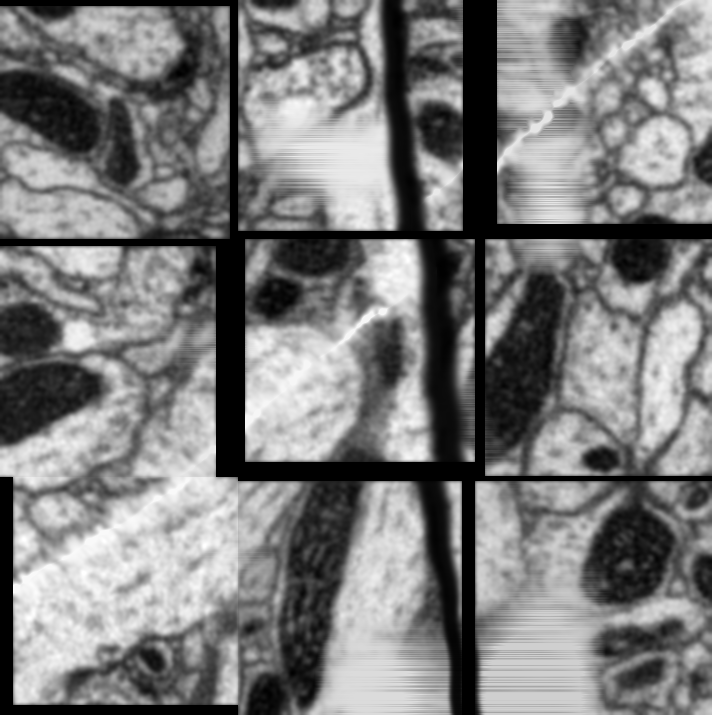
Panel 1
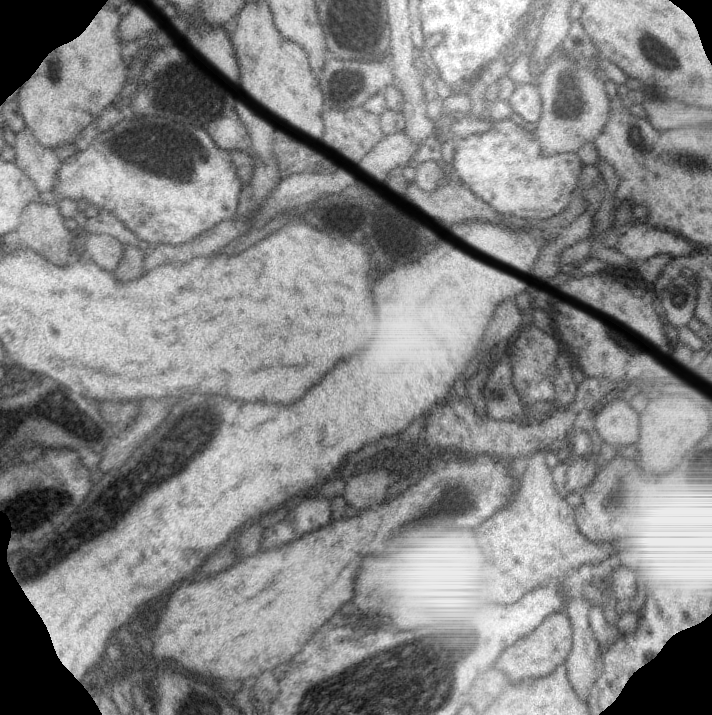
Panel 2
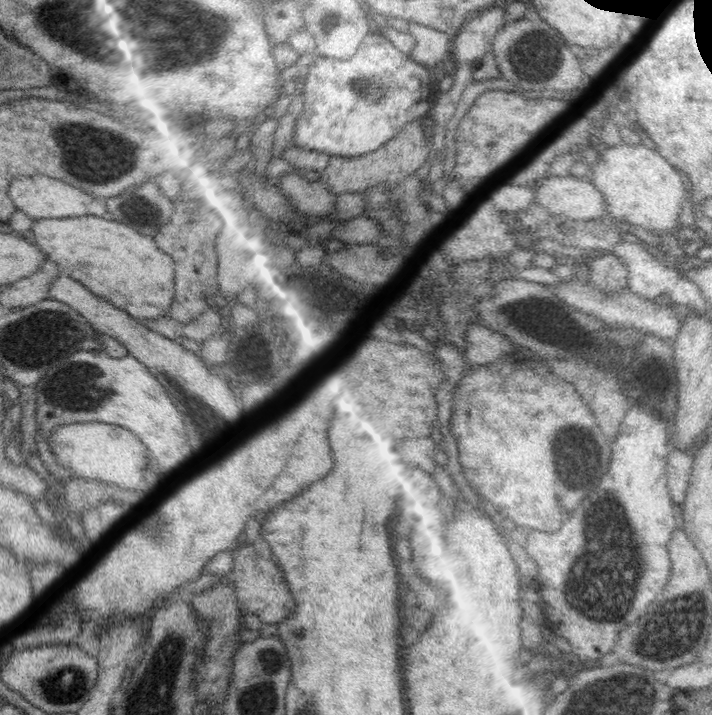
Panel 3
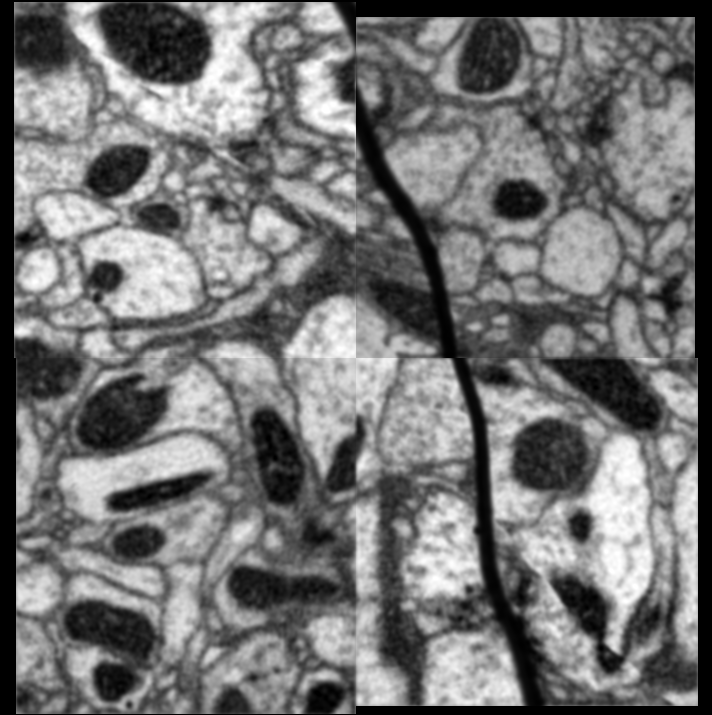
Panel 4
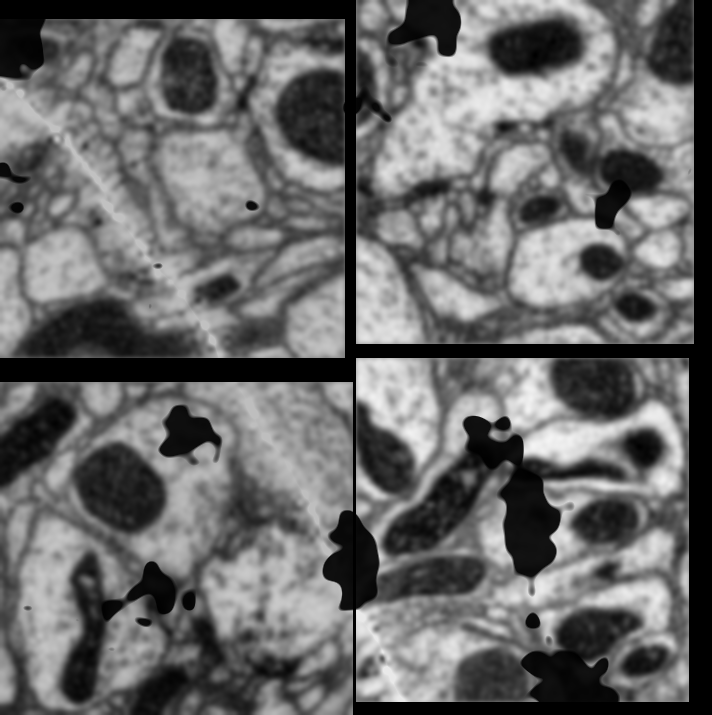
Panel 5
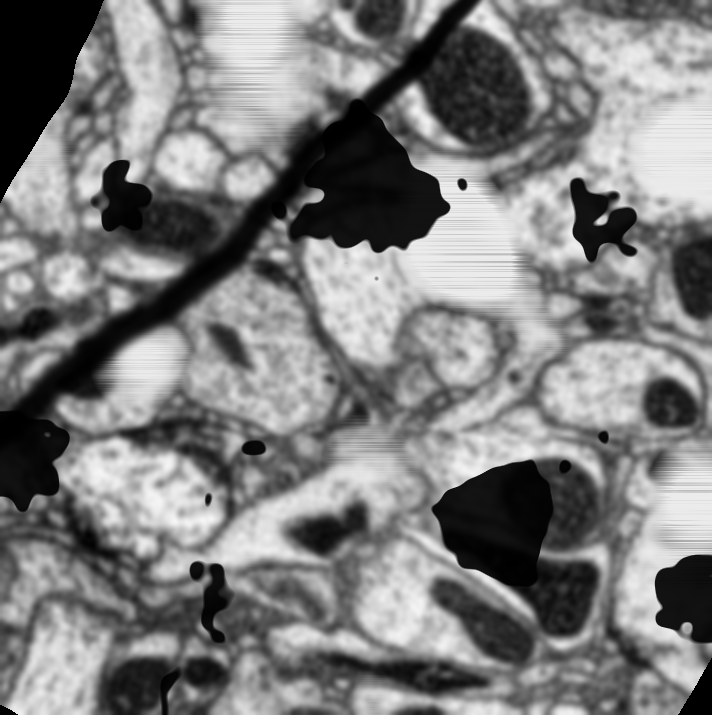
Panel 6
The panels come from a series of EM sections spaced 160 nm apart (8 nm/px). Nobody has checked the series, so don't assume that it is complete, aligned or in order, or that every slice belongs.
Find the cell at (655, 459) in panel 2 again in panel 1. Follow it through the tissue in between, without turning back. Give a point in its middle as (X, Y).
(654, 156)

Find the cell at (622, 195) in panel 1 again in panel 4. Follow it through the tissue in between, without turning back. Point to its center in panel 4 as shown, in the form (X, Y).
(515, 259)

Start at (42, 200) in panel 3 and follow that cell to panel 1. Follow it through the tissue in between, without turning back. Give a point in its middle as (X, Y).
(42, 171)

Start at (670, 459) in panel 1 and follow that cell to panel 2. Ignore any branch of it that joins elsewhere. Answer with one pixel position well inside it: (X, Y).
(549, 647)

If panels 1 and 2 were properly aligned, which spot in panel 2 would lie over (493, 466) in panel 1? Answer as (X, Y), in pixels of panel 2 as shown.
(387, 551)

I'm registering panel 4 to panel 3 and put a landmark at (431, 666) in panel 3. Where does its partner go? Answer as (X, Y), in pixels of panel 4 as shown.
(456, 648)

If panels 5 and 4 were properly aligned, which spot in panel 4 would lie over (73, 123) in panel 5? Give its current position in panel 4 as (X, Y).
(599, 105)

